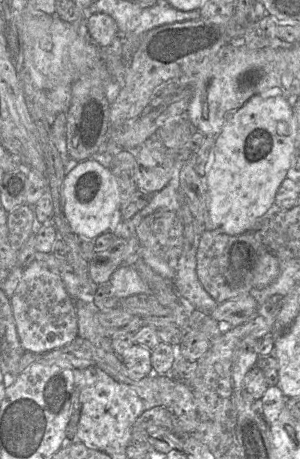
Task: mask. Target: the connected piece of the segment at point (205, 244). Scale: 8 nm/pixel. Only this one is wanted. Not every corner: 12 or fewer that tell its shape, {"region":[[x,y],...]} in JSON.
{"region":[[205,230],[197,276],[218,303],[249,294],[267,250],[251,234]]}

